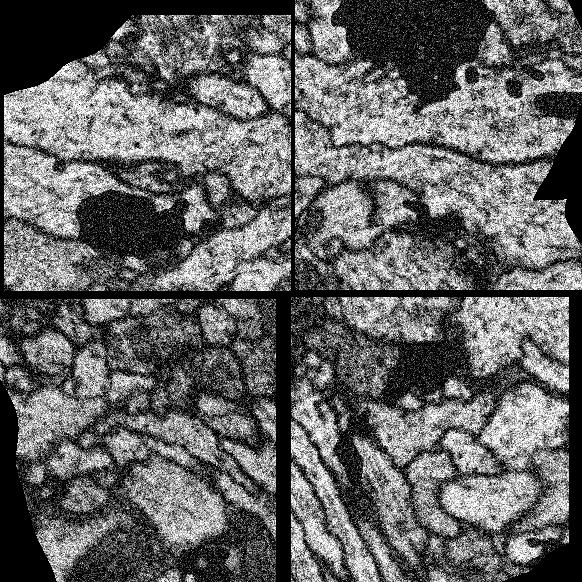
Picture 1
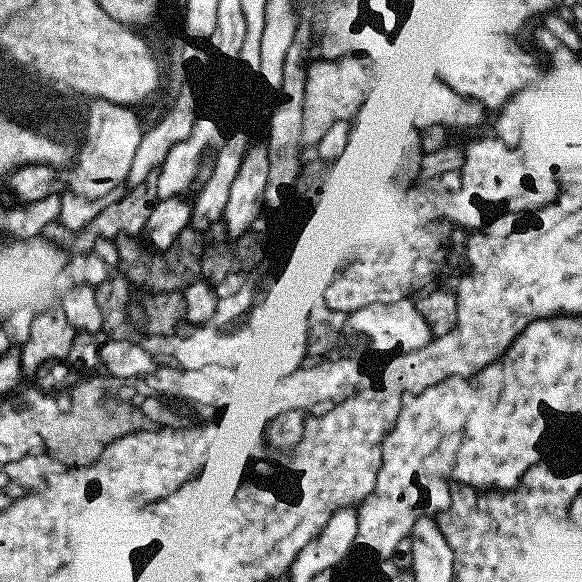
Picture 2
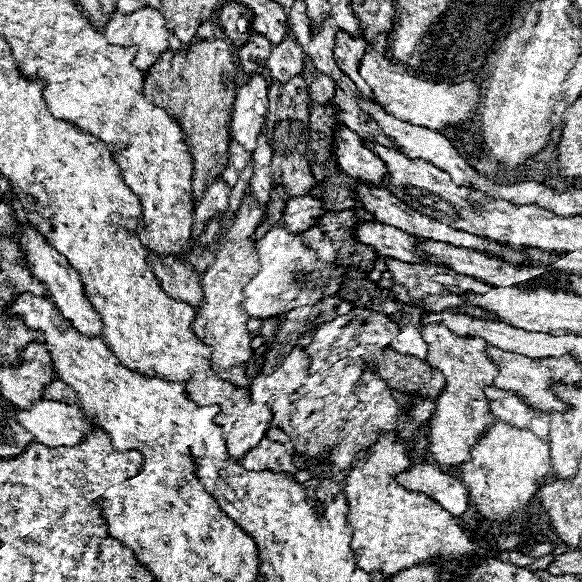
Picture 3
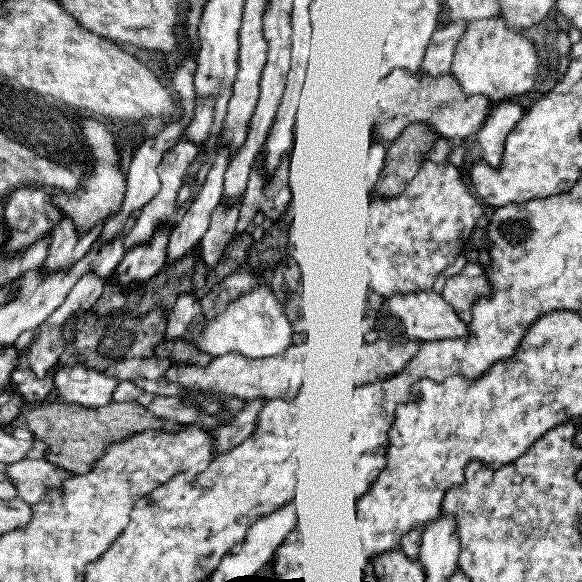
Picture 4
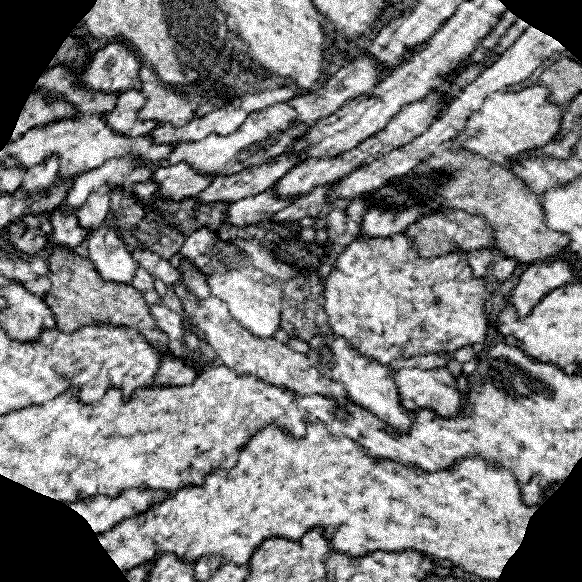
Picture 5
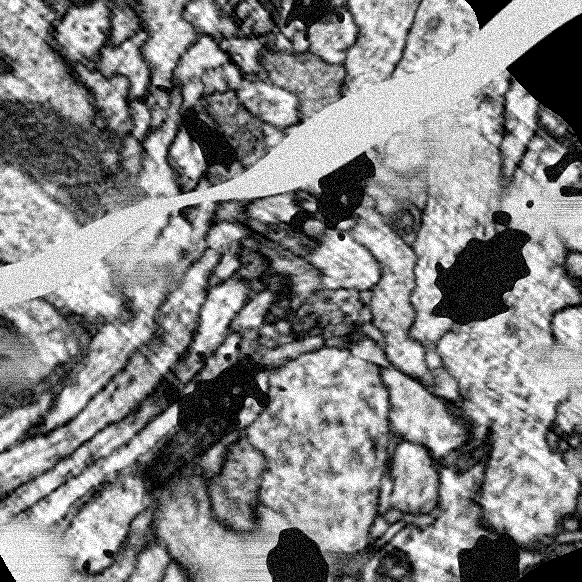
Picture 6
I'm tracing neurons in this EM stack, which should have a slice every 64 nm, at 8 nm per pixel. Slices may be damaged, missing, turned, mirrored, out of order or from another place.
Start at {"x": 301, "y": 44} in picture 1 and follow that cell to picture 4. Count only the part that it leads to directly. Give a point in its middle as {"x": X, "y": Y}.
{"x": 410, "y": 542}

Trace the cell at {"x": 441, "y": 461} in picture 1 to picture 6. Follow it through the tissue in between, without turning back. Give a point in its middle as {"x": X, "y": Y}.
{"x": 96, "y": 535}

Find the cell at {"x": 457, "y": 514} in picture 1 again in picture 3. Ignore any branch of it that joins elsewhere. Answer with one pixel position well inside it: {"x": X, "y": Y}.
{"x": 572, "y": 430}

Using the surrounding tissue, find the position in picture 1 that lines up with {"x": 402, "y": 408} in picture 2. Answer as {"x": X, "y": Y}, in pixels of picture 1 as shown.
{"x": 337, "y": 141}

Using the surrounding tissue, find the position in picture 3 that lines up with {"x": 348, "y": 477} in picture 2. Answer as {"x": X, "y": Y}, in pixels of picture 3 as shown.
{"x": 135, "y": 342}

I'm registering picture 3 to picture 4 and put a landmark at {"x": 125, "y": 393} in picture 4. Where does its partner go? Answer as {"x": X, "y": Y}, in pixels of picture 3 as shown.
{"x": 236, "y": 161}

